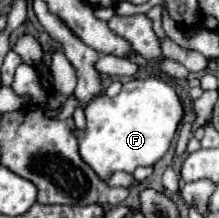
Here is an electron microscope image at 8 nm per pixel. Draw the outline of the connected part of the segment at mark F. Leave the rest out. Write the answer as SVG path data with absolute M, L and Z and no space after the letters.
M160 78L130 80L118 96L100 96L88 104L86 130L76 130L80 156L100 178L118 170L132 174L138 166L156 164L168 152L182 116L182 102L168 82Z

